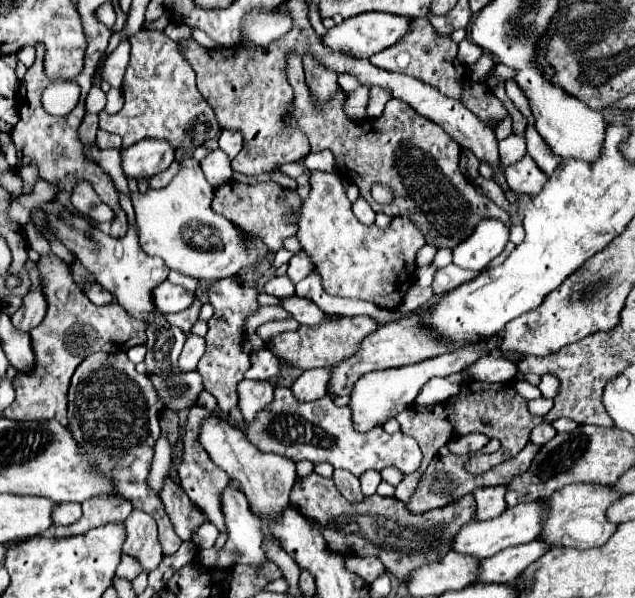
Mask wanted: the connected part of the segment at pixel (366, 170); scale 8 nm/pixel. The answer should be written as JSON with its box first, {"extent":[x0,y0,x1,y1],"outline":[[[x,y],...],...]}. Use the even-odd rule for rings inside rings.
{"extent":[284,51,512,249],"outline":[[[296,51],[288,53],[286,57],[288,57],[286,59],[286,75],[288,75],[288,81],[294,89],[294,99],[292,99],[292,111],[288,111],[288,115],[284,117],[284,125],[290,127],[290,129],[300,129],[308,137],[310,153],[330,149],[334,153],[336,167],[338,169],[348,169],[348,179],[358,185],[360,195],[370,203],[370,207],[376,213],[380,213],[380,209],[382,209],[382,213],[386,213],[390,217],[404,215],[408,219],[412,219],[412,223],[424,233],[426,243],[434,245],[436,249],[442,249],[442,247],[454,249],[454,247],[458,247],[462,241],[466,241],[466,237],[470,237],[474,233],[476,225],[480,221],[488,219],[488,217],[500,219],[506,227],[512,227],[510,215],[504,213],[494,203],[488,203],[488,199],[484,199],[482,195],[476,195],[476,189],[472,187],[472,183],[468,183],[468,179],[460,173],[460,169],[458,169],[460,145],[444,129],[440,129],[440,125],[432,123],[424,115],[416,113],[408,103],[398,101],[398,99],[386,103],[384,115],[380,115],[380,119],[364,119],[362,123],[356,125],[352,119],[348,119],[346,111],[340,109],[343,108],[346,98],[344,91],[338,91],[328,103],[314,103],[312,95],[308,93],[310,89],[306,85],[302,59],[298,57]],[[372,183],[390,185],[394,189],[394,195],[396,195],[394,201],[386,207],[380,207],[378,203],[374,203],[374,199],[370,199],[370,185]]]}

